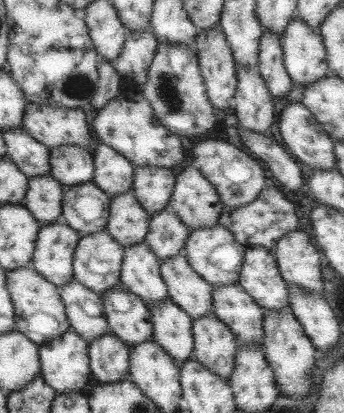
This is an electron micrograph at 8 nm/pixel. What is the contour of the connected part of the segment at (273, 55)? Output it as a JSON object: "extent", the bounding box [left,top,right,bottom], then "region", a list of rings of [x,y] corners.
{"extent":[256,30,293,99],"region":[[[262,30],[256,70],[263,78],[272,99],[282,99],[290,92],[293,82],[289,79],[282,62],[282,45],[279,35]]]}

